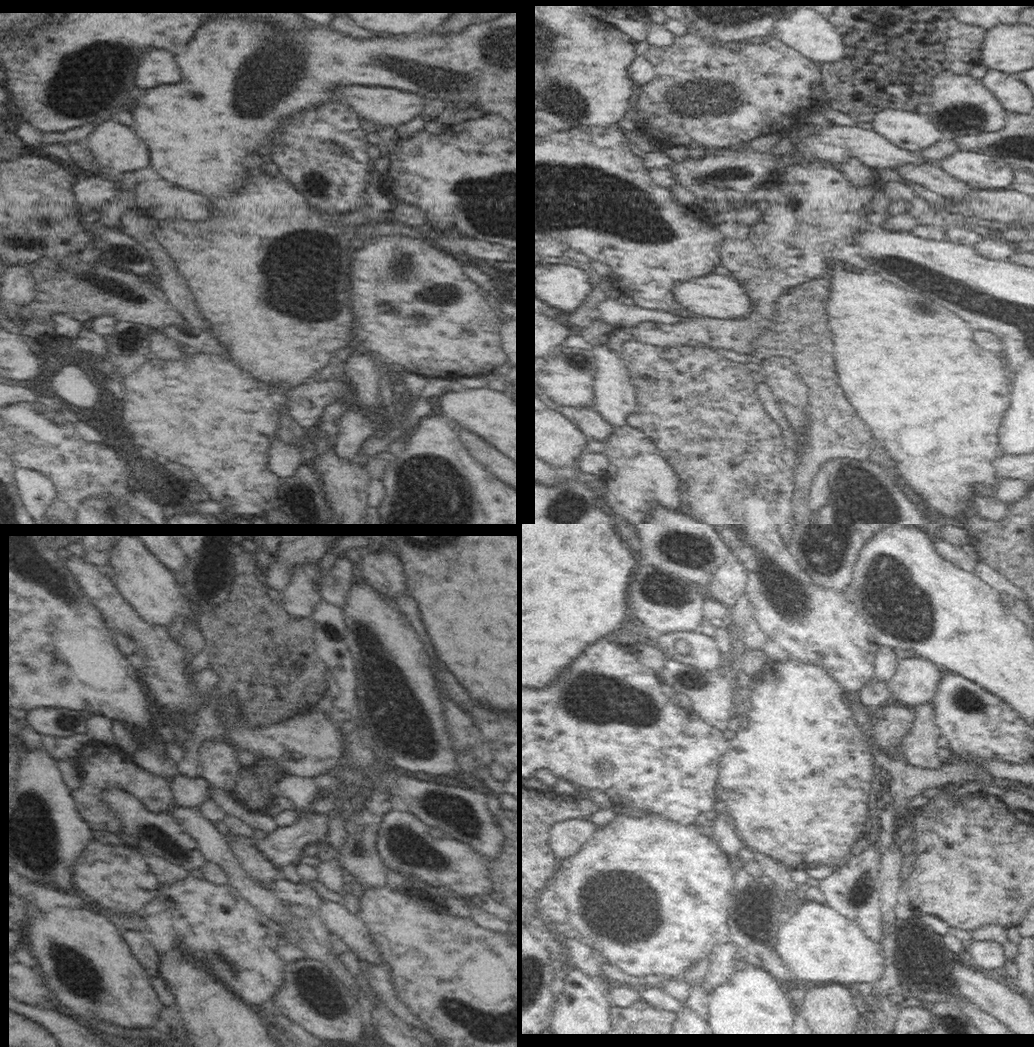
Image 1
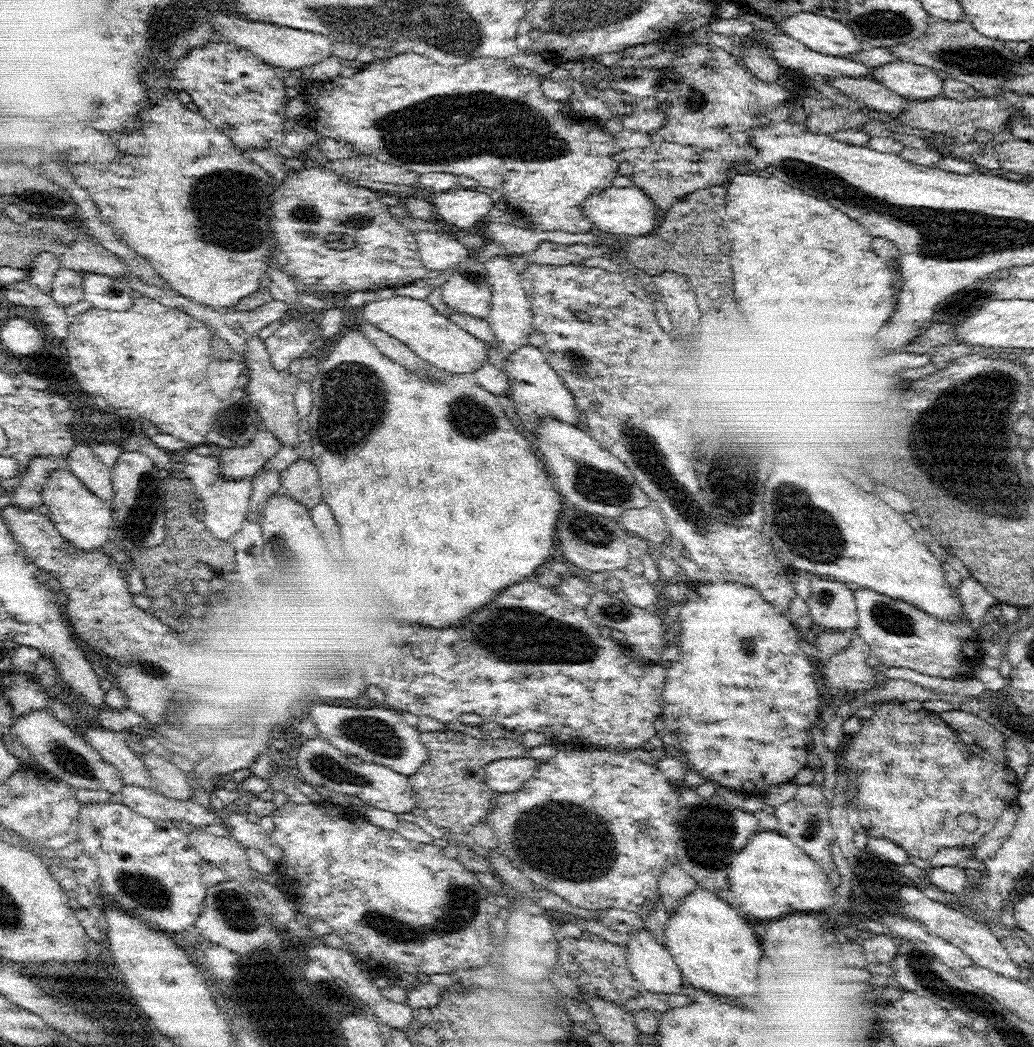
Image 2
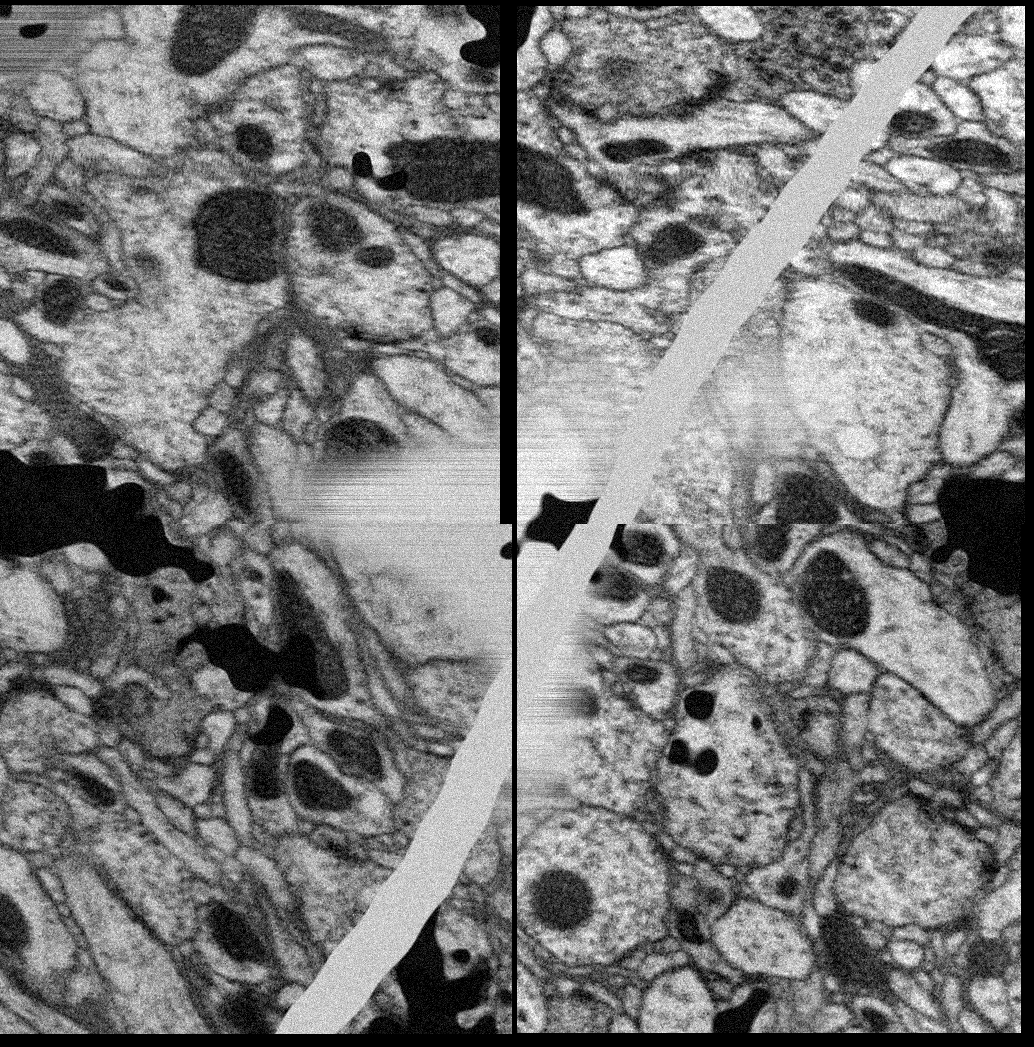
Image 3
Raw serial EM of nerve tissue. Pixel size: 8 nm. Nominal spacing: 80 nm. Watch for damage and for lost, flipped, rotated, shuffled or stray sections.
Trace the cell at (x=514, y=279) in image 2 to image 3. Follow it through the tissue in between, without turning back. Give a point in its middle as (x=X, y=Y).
(x=531, y=365)

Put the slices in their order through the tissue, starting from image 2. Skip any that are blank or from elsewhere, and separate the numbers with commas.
2, 1, 3

